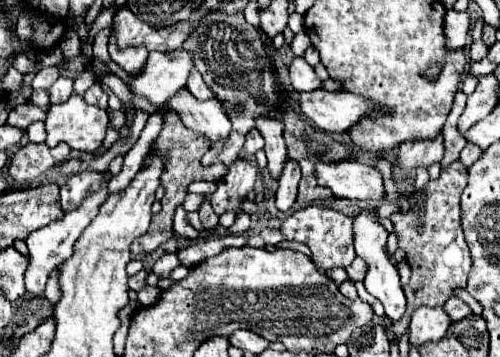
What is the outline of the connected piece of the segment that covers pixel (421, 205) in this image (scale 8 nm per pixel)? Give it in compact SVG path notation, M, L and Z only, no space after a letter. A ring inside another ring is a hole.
M457 160L443 168L437 180L429 180L423 190L413 190L409 194L409 212L395 212L389 216L395 226L393 232L399 238L399 248L405 250L405 260L411 266L411 280L403 286L407 296L407 312L403 316L405 324L409 324L417 310L417 300L423 306L443 306L457 288L467 288L467 276L473 262L461 230L459 198L465 184L467 166ZM417 246L427 246L427 250L417 252Z

